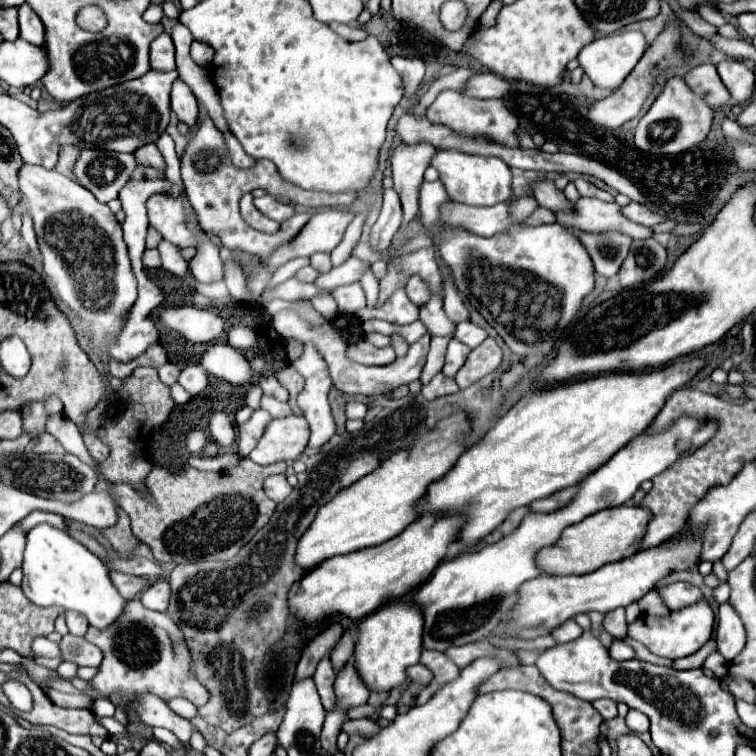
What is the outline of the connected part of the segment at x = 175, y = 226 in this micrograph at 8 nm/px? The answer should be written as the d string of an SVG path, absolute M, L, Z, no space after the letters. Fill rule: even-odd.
M152 195L146 207L150 225L156 227L166 241L178 247L196 247L196 237L186 227L186 213L180 197L172 199L168 195Z

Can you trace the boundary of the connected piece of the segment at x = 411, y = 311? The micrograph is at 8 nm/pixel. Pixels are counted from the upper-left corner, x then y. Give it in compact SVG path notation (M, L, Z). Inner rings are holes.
M400 287L382 307L376 309L362 309L362 319L384 319L396 325L408 325L418 319L418 307L406 299L404 287Z

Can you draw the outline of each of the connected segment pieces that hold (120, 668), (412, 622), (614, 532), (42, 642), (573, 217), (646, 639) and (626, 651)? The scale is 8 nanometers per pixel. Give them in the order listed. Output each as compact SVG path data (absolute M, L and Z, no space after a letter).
M138 599L128 601L126 615L122 615L122 621L118 619L114 627L108 627L106 631L90 627L84 639L100 647L104 653L98 675L90 681L102 695L118 693L122 701L128 703L134 703L138 699L136 695L144 693L152 693L164 701L184 697L196 707L206 705L210 699L206 687L186 675L186 663L190 663L190 659L186 659L186 651L182 651L182 647L174 647L174 643L182 639L176 623L166 613L146 609Z
M390 603L386 607L380 607L378 611L370 613L366 619L360 621L358 625L358 641L354 647L354 667L360 673L364 685L370 691L392 691L406 683L408 675L406 669L410 665L416 665L420 661L422 653L422 615L418 615L416 607L410 607L410 603Z
M614 507L602 509L580 523L568 525L554 545L536 553L536 565L544 575L586 575L606 563L626 559L638 551L638 543L646 531L650 511L642 507Z
M38 637L34 639L32 643L32 655L28 659L36 659L40 657L46 658L61 658L61 653L58 651L58 645L44 639L44 637Z
M578 199L574 205L574 211L570 215L562 213L556 215L558 223L566 227L574 227L586 233L606 233L606 231L618 231L628 237L646 239L652 237L654 231L626 219L622 215L622 209L618 203L604 203L600 199Z
M706 599L702 603L694 603L694 607L684 607L682 611L672 611L670 619L650 619L650 615L640 615L630 627L628 637L644 643L654 655L668 657L668 659L680 659L696 653L700 647L706 645L706 641L712 637L714 627L714 613Z
M612 639L612 645L610 645L608 651L610 651L610 657L616 659L616 661L634 657L634 649L624 639Z

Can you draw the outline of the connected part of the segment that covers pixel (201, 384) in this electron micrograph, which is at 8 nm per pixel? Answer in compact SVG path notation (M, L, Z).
M190 365L186 367L180 377L178 383L190 393L190 395L198 395L204 387L206 387L206 371L202 369L202 365Z

